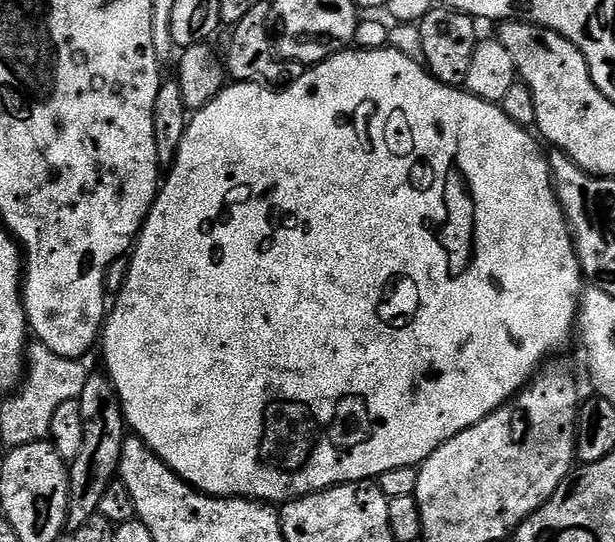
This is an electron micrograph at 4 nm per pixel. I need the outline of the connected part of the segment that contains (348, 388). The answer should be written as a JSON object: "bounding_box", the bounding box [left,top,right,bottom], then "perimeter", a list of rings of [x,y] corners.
{"bounding_box":[101,47,585,503],"perimeter":[[[348,47],[341,53],[334,53],[308,68],[288,89],[274,93],[263,89],[259,83],[228,84],[209,104],[198,110],[188,120],[185,139],[177,151],[175,161],[165,173],[159,193],[147,216],[147,222],[139,232],[130,254],[131,266],[127,269],[127,278],[119,289],[119,298],[114,298],[103,322],[101,349],[103,361],[107,364],[105,373],[110,378],[126,421],[126,428],[139,437],[156,453],[166,465],[185,483],[194,489],[206,493],[209,497],[245,497],[248,501],[264,503],[286,503],[310,493],[320,493],[322,489],[331,489],[335,485],[347,485],[351,481],[371,481],[385,471],[397,467],[416,467],[423,464],[449,439],[461,431],[481,423],[490,413],[495,413],[506,405],[516,393],[520,392],[534,378],[537,370],[554,355],[558,349],[567,345],[571,337],[571,328],[576,328],[581,313],[581,298],[585,288],[583,268],[579,266],[579,257],[575,254],[575,240],[571,238],[571,228],[567,226],[567,217],[559,206],[555,194],[555,184],[551,182],[551,163],[548,154],[543,154],[544,146],[534,141],[528,130],[522,129],[496,102],[482,101],[462,88],[446,85],[438,81],[420,62],[405,56],[401,51],[390,47],[383,49],[355,49]]]}

